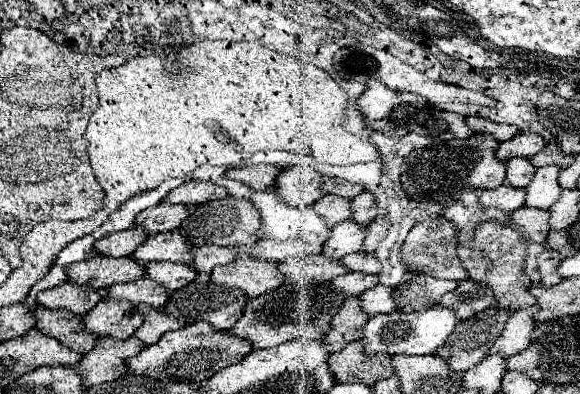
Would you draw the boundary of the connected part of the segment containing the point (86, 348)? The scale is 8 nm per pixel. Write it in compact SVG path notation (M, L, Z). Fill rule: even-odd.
M34 308L32 316L36 320L36 330L56 338L64 346L68 346L74 352L86 354L92 350L94 342L98 340L96 334L90 334L82 326L82 318L68 312L68 310L48 310L48 308Z

